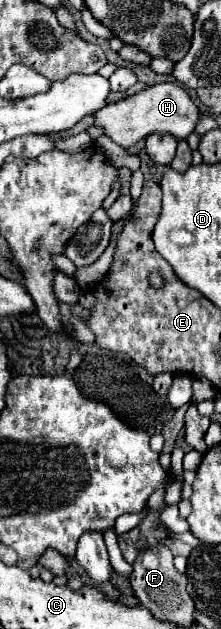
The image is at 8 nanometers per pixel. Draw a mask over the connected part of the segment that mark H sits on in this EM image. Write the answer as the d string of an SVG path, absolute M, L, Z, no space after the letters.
M159 83L153 87L147 87L113 105L105 105L95 113L95 125L101 125L105 133L123 149L135 147L141 139L145 139L155 131L171 133L177 139L187 139L195 131L197 121L199 121L197 105L193 103L185 87L177 83Z

